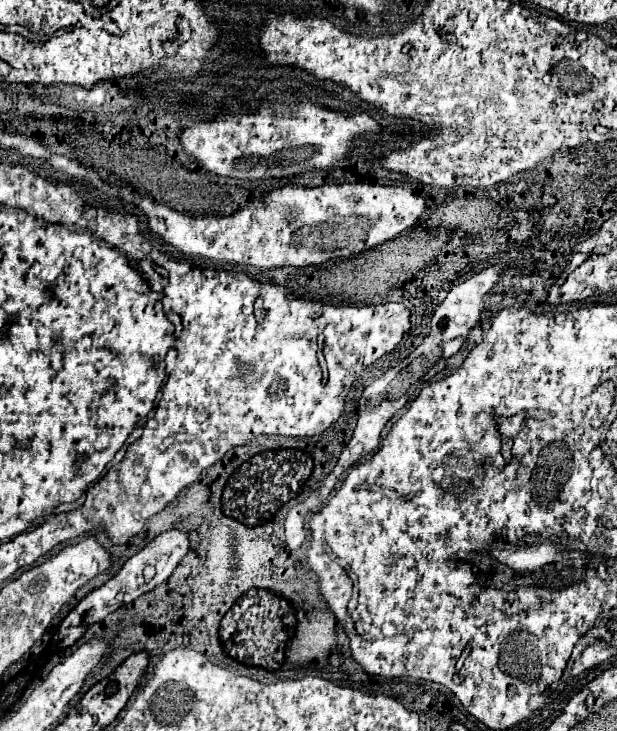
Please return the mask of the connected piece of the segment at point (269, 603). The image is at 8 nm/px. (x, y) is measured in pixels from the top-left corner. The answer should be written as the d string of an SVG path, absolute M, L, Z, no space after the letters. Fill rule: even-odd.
M252 588L238 598L238 602L228 610L220 624L220 642L228 656L236 658L248 666L260 666L266 670L278 670L286 658L286 642L292 638L292 630L286 626L296 624L294 604L272 590Z

